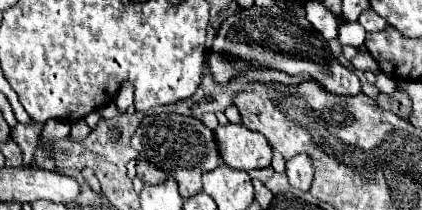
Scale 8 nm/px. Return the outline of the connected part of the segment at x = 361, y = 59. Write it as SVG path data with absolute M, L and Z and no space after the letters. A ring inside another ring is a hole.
M368 51L358 53L358 55L352 59L352 65L354 65L354 69L360 69L360 71L370 71L370 73L374 73L374 75L378 75L378 73L380 73L378 63L374 63L374 59L370 57L370 53L368 53Z

